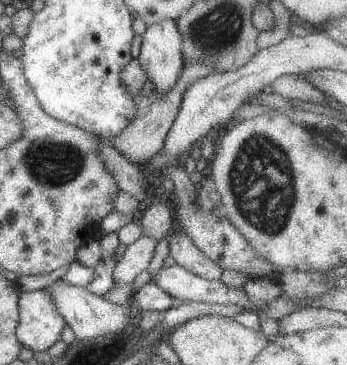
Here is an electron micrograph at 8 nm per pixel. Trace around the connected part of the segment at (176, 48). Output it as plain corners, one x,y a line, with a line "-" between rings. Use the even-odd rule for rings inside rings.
171,19
146,25
147,29
140,34
142,39
137,60
144,70
145,78
153,83
155,88
153,92
157,95
164,95
176,83
184,64
180,34
175,26
175,21

